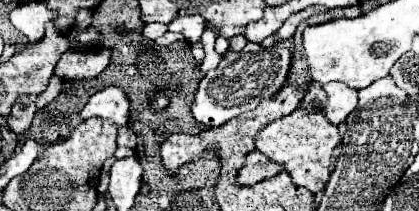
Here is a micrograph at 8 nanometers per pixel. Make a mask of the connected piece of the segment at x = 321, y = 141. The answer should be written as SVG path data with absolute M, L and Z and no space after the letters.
M297 108L293 114L275 120L273 124L265 126L255 140L255 148L271 158L273 162L279 162L285 166L285 170L291 174L293 182L299 186L309 188L311 192L321 192L327 186L329 180L329 166L333 160L333 150L341 142L339 128L333 126L325 114L321 112L307 112L303 108Z

